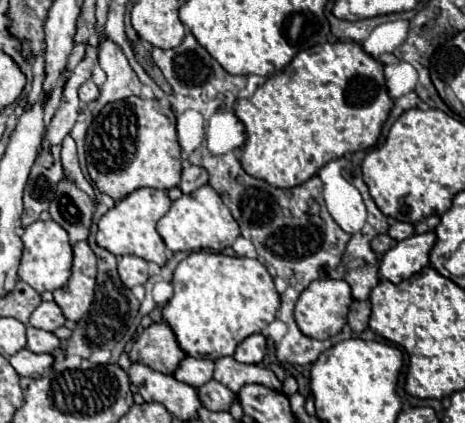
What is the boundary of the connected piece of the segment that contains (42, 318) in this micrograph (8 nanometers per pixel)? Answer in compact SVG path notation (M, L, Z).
M49 301L49 303L41 303L29 319L31 327L43 329L43 331L55 331L57 327L61 327L65 323L65 317L61 313L61 309L57 307L57 303Z

